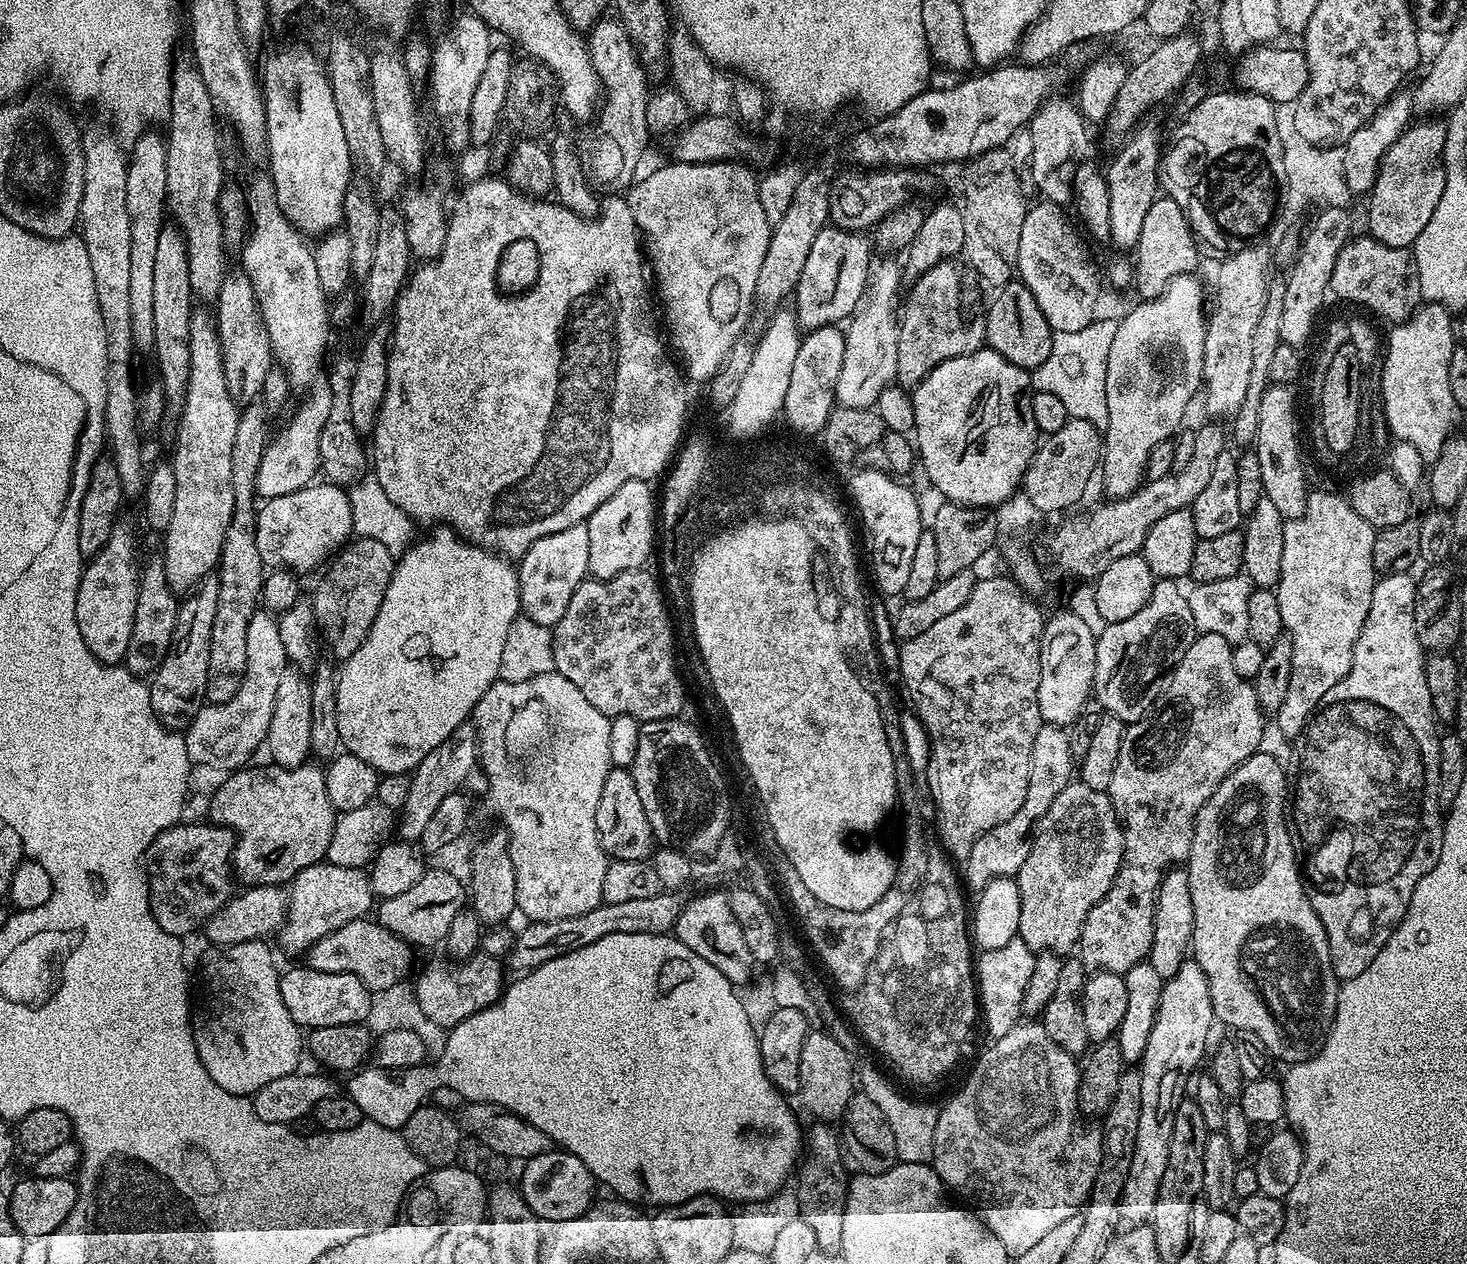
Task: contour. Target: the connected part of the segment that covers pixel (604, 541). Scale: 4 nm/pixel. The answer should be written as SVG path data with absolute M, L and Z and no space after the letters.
M647 480L622 482L622 486L618 486L618 490L614 490L614 494L610 494L610 498L606 498L606 502L602 502L602 506L598 506L598 510L594 510L594 514L588 517L586 521L590 534L588 570L595 579L612 579L624 571L643 569L648 564L646 563L648 555L652 556L654 552L654 537L657 535L657 525L654 521L658 516L657 501L654 498L652 501L652 487Z

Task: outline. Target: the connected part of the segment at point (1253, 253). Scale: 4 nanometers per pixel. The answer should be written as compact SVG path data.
M1261 242L1251 246L1237 247L1236 251L1225 255L1216 272L1216 297L1211 297L1210 311L1206 316L1204 325L1204 379L1202 381L1202 400L1204 396L1204 408L1209 412L1209 417L1231 417L1242 406L1242 400L1246 395L1246 386L1249 385L1250 361L1253 358L1253 335L1257 329L1258 320L1266 305L1270 271L1268 267L1274 260L1274 252Z

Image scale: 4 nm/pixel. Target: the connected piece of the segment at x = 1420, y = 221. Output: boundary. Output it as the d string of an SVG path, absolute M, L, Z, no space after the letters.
M1420 118L1409 123L1404 133L1386 150L1371 192L1367 193L1367 231L1378 242L1395 248L1411 249L1418 234L1426 230L1438 198L1446 186L1444 177L1444 143L1447 127L1436 118Z

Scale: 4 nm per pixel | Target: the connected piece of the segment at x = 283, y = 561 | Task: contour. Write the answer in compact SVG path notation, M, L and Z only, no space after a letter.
M310 483L302 490L294 490L294 494L282 494L259 505L256 541L269 569L289 569L296 574L308 572L320 563L323 565L349 543L353 530L348 493L339 484L320 483Z

